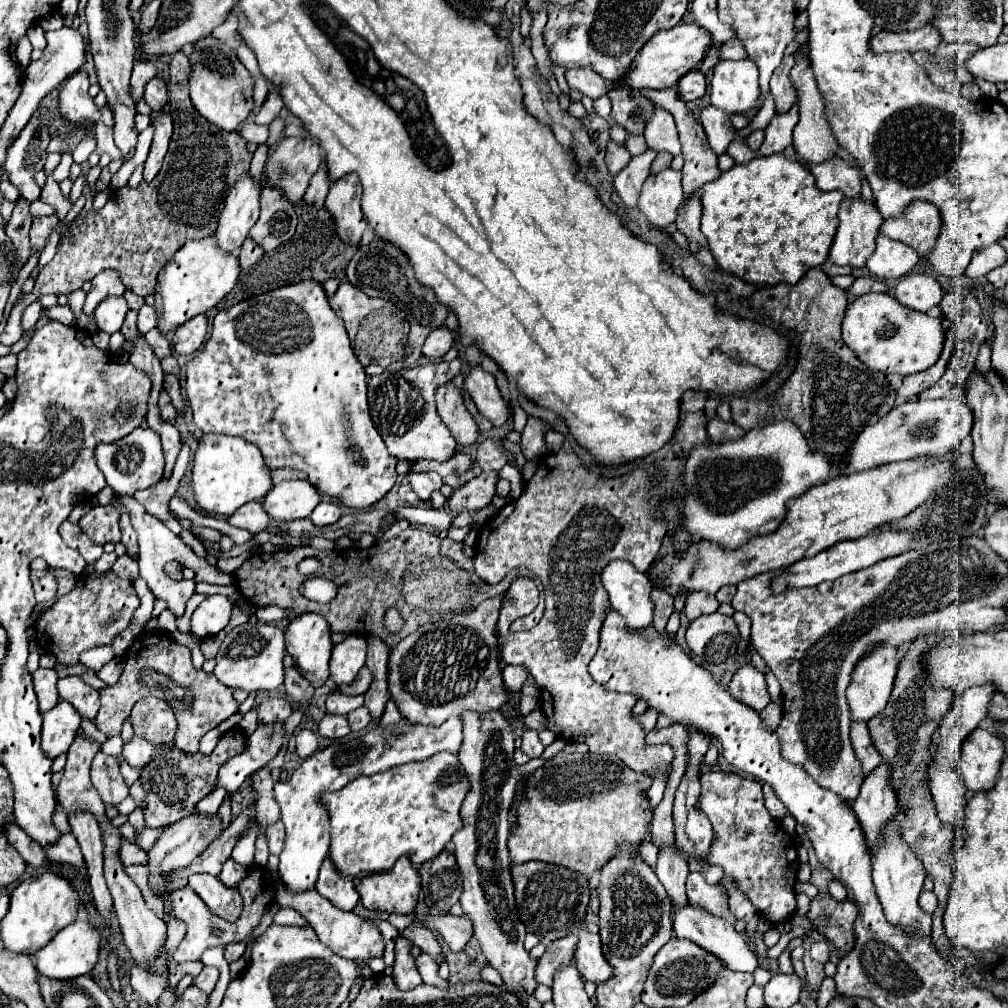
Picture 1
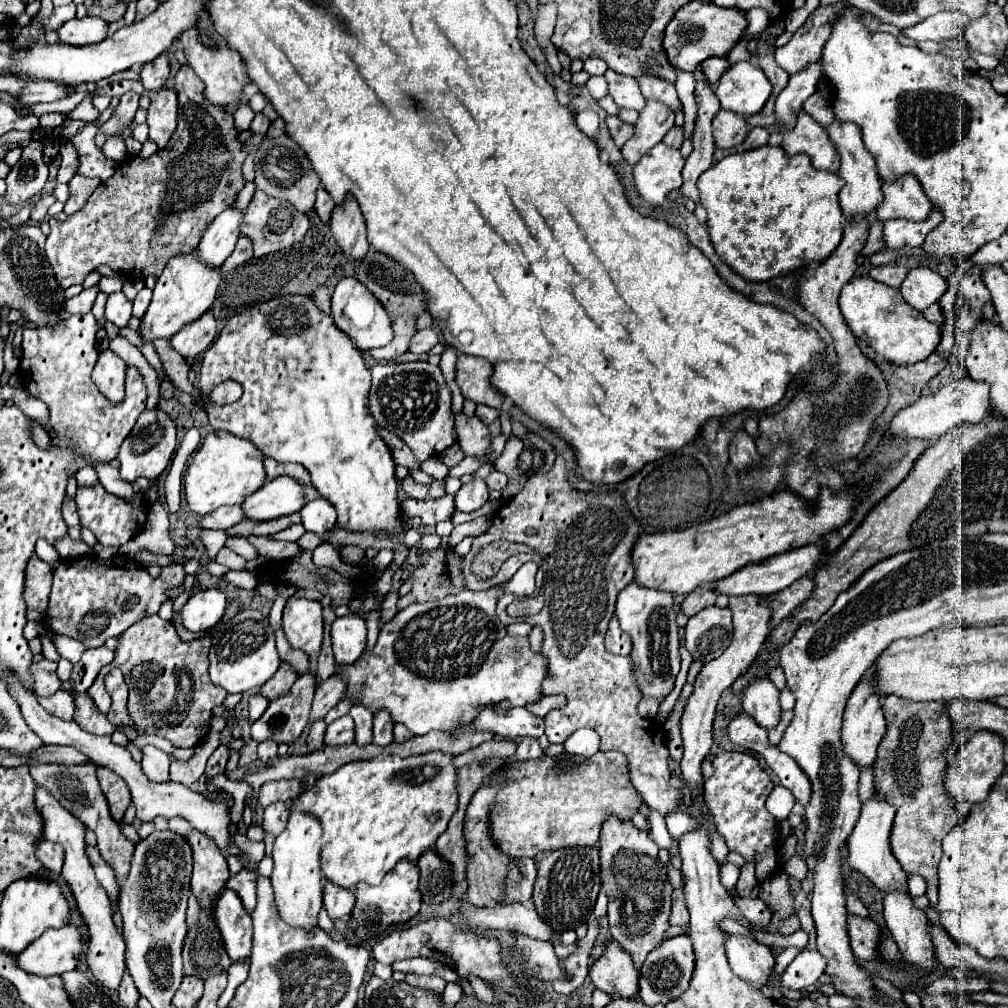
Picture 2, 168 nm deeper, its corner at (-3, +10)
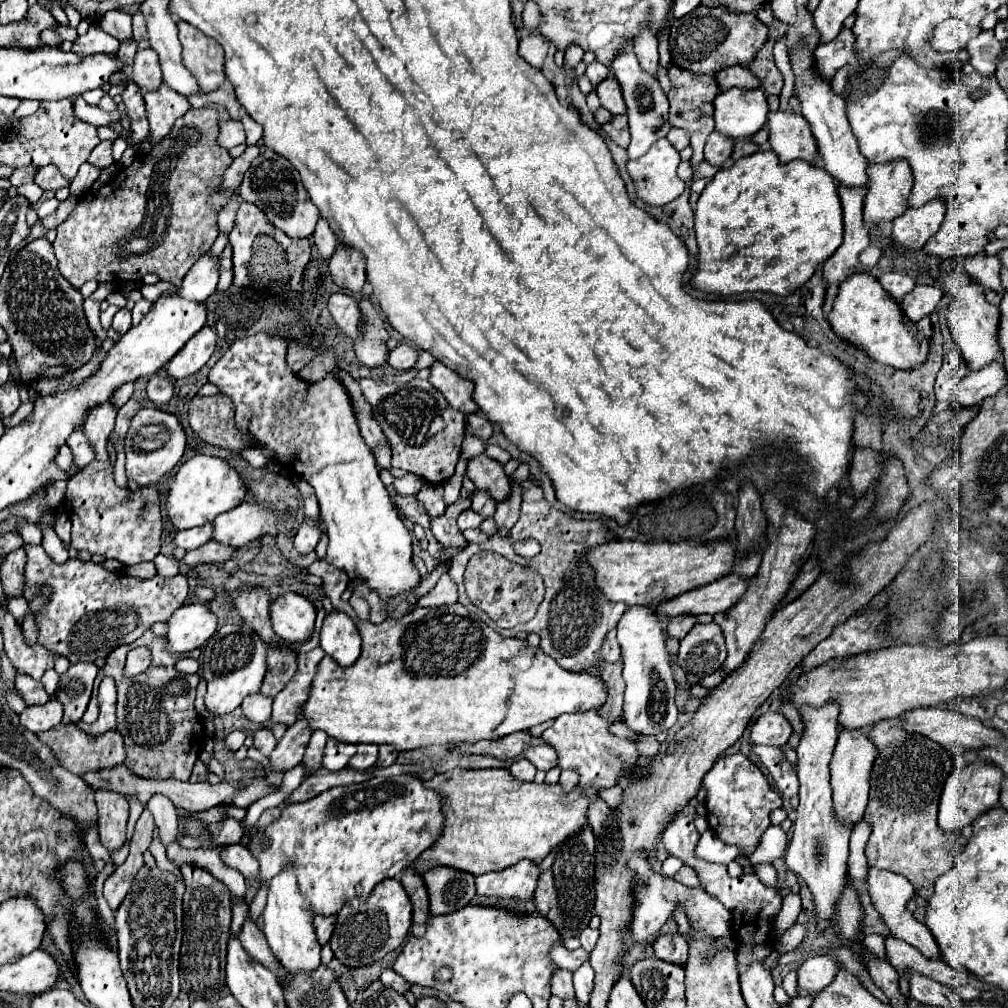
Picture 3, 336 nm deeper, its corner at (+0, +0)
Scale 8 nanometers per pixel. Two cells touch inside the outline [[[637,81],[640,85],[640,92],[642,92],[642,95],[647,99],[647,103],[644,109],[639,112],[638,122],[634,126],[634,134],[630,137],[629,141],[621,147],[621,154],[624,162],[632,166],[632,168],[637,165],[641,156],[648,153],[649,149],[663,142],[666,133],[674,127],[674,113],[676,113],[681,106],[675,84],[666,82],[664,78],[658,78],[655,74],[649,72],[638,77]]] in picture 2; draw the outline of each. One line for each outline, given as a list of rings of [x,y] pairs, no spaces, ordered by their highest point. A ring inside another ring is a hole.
[[[646,72],[638,77],[640,92],[647,100],[664,102],[672,112],[676,113],[680,109],[681,101],[675,89],[675,84],[666,82],[664,78],[658,78],[655,74]]]
[[[647,100],[644,109],[639,112],[634,134],[621,147],[624,162],[634,168],[641,156],[663,142],[666,133],[675,125],[674,117],[674,112],[664,102]]]

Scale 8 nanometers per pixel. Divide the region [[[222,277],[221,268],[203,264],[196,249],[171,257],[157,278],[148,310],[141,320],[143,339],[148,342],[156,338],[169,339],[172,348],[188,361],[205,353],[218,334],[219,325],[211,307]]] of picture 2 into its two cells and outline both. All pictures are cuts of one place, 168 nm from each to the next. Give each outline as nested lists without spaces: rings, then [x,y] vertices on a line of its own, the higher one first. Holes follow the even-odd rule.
[[[197,250],[171,257],[164,266],[156,285],[148,310],[141,320],[143,339],[153,342],[156,338],[170,339],[176,332],[191,324],[197,317],[211,310],[220,288],[223,274],[221,268],[211,268],[197,257]]]
[[[212,310],[204,312],[169,339],[172,348],[188,361],[206,352],[217,337],[219,325]]]

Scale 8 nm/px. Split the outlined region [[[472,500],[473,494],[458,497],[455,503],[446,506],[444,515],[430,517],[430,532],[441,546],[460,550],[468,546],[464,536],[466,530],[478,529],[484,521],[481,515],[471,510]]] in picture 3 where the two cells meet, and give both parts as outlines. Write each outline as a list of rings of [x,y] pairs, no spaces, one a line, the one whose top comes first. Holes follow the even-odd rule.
[[[469,494],[467,497],[458,497],[455,503],[446,506],[444,515],[430,517],[430,532],[433,533],[434,538],[441,546],[454,547],[460,550],[468,546],[465,533],[459,530],[456,522],[458,515],[471,507],[472,500],[473,494]]]
[[[469,508],[467,511],[461,512],[461,515],[458,515],[456,524],[459,530],[465,533],[466,530],[478,529],[483,521],[481,515]]]

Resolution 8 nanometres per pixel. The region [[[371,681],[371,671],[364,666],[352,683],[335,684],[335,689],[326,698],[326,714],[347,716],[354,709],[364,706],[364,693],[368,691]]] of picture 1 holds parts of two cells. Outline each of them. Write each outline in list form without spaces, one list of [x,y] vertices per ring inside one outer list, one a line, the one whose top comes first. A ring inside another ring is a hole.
[[[367,666],[362,667],[362,669],[357,673],[356,679],[349,684],[335,684],[335,689],[332,692],[342,693],[342,695],[364,695],[368,691],[372,681],[371,671]]]
[[[330,692],[326,698],[326,714],[347,716],[354,709],[364,706],[364,695],[342,695]]]

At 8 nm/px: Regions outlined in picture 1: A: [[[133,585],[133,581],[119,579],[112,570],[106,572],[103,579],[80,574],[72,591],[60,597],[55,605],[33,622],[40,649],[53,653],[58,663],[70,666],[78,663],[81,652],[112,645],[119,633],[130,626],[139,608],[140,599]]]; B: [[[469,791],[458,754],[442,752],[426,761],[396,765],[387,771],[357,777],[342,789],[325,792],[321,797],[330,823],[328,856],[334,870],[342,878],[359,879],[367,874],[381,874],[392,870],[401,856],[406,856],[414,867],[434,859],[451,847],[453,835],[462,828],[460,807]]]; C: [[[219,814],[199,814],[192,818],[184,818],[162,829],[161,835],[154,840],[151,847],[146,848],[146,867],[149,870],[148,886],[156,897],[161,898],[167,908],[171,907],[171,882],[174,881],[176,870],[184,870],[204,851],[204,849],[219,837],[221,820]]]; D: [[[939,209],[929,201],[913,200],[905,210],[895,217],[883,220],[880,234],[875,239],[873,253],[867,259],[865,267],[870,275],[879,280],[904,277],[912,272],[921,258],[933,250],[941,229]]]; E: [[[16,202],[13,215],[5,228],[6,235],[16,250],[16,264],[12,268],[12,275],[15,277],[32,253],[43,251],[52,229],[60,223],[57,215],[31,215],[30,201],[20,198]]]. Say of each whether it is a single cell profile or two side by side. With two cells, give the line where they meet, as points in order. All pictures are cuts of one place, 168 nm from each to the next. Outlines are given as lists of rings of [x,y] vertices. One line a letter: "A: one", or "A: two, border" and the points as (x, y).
A: one
B: one
C: one
D: two, border (880, 234), (905, 242), (920, 258)
E: two, border (34, 217), (29, 228), (29, 244), (33, 252)

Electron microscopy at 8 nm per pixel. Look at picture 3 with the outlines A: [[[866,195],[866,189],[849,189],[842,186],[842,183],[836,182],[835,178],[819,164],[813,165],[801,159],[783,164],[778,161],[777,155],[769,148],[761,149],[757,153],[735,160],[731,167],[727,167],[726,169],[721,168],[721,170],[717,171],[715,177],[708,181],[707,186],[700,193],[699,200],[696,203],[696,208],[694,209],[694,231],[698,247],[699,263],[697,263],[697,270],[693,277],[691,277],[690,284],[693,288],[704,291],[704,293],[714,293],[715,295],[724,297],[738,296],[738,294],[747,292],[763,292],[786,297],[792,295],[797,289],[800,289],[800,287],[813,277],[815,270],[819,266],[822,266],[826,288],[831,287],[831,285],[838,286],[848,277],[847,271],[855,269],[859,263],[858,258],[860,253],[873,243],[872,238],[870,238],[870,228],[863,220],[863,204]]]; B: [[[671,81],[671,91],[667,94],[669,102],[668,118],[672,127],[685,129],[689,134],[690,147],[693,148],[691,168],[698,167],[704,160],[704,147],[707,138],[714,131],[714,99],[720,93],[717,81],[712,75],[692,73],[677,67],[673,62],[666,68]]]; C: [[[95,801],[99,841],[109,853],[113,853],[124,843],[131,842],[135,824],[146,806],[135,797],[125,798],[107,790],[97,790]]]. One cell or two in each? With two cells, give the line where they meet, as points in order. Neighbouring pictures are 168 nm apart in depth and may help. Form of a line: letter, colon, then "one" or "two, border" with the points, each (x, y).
A: two, border (836, 182), (842, 210), (842, 241), (822, 265)
B: one
C: two, border (128, 798), (129, 812), (124, 830), (126, 841)

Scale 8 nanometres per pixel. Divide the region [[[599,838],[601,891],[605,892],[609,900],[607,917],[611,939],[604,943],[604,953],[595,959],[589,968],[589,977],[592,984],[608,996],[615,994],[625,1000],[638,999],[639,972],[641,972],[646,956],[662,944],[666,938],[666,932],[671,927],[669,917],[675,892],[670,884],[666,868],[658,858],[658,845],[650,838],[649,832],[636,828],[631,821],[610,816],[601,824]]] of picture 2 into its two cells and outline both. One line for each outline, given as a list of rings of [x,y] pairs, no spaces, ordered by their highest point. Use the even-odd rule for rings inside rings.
[[[610,816],[601,824],[599,838],[601,891],[605,892],[609,900],[607,904],[609,932],[611,938],[617,941],[622,950],[631,955],[636,970],[641,972],[646,956],[662,944],[666,938],[666,932],[671,927],[669,917],[675,892],[670,884],[666,868],[658,858],[658,845],[650,838],[649,832],[636,828],[631,821]]]
[[[613,938],[604,943],[604,953],[595,959],[589,968],[589,977],[592,984],[604,994],[611,996],[619,995],[625,1000],[638,999],[639,994],[639,972],[636,970],[633,958],[629,953],[623,951],[617,941]]]

